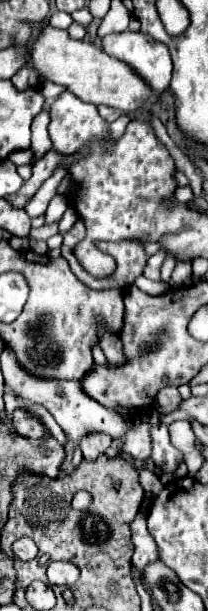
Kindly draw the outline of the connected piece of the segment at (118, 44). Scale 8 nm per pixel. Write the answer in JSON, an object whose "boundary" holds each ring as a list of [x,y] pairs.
{"boundary":[[[123,31],[103,37],[107,55],[127,61],[145,81],[155,83],[155,93],[163,93],[171,81],[171,55],[167,45],[155,41],[141,31]]]}

